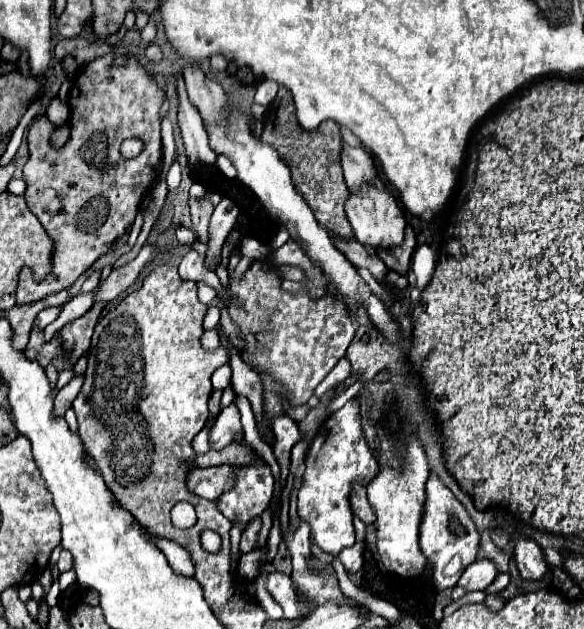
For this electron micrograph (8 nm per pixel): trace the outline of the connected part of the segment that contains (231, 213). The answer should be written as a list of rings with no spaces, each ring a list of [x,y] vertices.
[[[223,197],[221,203],[215,207],[211,221],[209,221],[209,251],[205,257],[205,267],[207,269],[215,269],[215,265],[209,263],[209,259],[213,259],[215,255],[219,255],[219,251],[223,249],[223,243],[227,239],[227,235],[231,233],[237,217],[239,217],[239,207],[233,199]]]

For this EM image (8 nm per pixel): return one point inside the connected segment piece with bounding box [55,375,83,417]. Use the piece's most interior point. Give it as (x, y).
(64, 398)

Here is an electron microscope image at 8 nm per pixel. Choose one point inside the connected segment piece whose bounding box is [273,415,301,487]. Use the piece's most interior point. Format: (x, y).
(287, 433)

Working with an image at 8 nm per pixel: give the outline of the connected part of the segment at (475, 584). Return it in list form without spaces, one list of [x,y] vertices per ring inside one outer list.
[[[475,559],[461,575],[459,583],[461,587],[465,587],[467,591],[479,591],[479,589],[487,589],[487,585],[495,579],[497,575],[497,567],[491,559]]]

